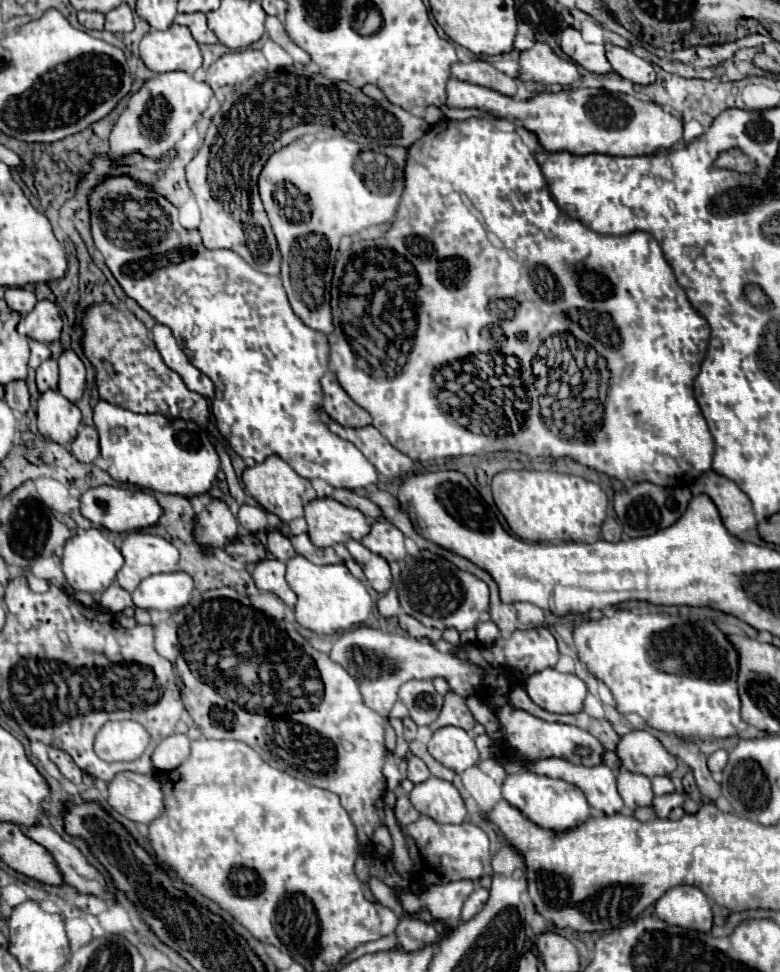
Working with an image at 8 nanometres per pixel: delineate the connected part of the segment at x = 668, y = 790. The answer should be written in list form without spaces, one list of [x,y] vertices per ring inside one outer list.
[[[655,776],[651,782],[653,782],[653,792],[657,796],[661,796],[661,794],[673,794],[675,792],[675,786],[673,786],[673,782],[667,776]]]

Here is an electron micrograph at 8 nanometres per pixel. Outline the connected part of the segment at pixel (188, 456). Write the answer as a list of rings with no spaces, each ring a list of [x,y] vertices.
[[[99,400],[93,412],[101,456],[111,462],[107,470],[111,478],[187,498],[211,490],[221,470],[221,460],[205,428],[199,424],[181,418],[169,420],[161,414],[135,414],[105,400]]]

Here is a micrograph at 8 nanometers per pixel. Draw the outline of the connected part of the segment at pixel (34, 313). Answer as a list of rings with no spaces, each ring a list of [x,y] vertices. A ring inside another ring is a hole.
[[[49,300],[37,302],[37,306],[27,316],[23,316],[23,320],[17,326],[17,330],[21,334],[25,334],[37,342],[43,342],[43,344],[59,340],[61,328],[63,328],[61,312]]]

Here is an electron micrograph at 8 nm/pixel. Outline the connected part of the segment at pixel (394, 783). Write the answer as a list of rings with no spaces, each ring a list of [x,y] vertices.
[[[393,754],[387,756],[387,760],[385,760],[385,768],[383,768],[383,774],[385,774],[385,778],[387,778],[387,790],[395,790],[395,788],[401,784],[403,774],[399,772],[399,768],[397,768],[397,758],[395,758]]]

